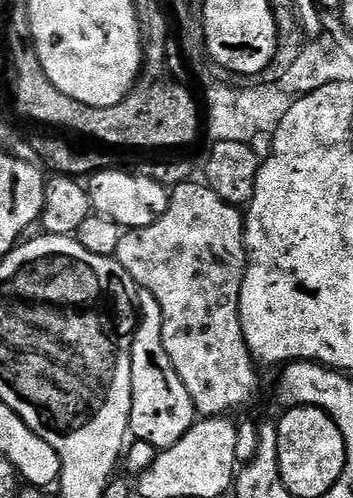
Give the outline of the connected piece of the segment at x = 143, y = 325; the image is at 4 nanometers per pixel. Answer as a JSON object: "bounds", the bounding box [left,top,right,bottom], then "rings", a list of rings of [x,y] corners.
{"bounds":[131,290,197,450],"rings":[[[139,290],[137,294],[137,321],[131,338],[131,429],[136,439],[148,441],[155,449],[168,450],[197,421],[195,405],[165,352],[161,304],[153,292]]]}

